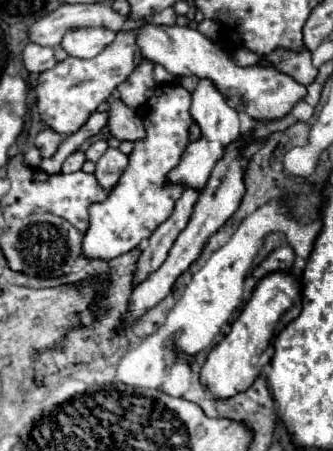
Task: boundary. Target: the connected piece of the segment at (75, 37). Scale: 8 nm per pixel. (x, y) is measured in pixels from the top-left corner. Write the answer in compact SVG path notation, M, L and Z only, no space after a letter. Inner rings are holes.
M79 28L65 34L61 48L75 58L95 58L117 34L105 28Z

